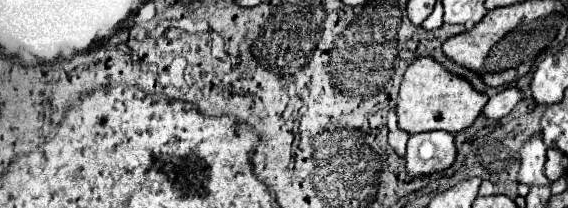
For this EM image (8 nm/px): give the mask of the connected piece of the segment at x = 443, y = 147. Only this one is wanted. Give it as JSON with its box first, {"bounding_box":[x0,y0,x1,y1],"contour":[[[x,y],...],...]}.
{"bounding_box":[405,131,455,175],"contour":[[[425,131],[409,137],[405,153],[409,175],[443,171],[455,161],[455,143],[449,131]]]}

